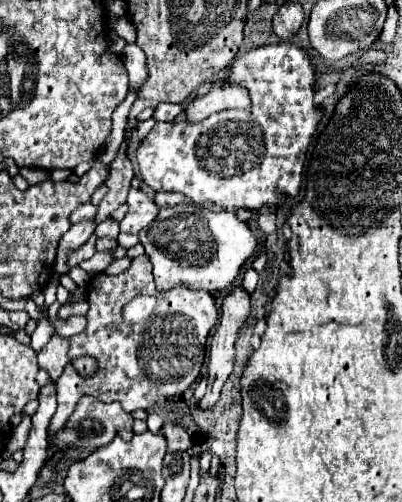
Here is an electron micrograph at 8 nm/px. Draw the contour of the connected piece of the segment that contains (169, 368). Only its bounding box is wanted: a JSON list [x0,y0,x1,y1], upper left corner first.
[47,254,219,440]

